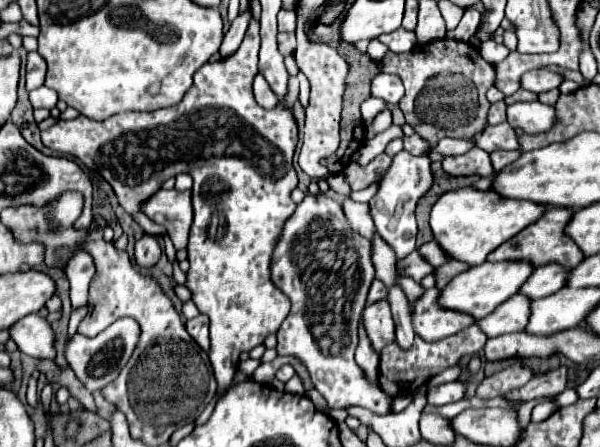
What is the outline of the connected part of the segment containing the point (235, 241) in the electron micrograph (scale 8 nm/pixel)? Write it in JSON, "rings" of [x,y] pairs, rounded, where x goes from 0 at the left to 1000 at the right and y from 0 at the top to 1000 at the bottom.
{"rings":[[[420,43],[400,110],[377,132],[340,141],[323,163],[323,186],[300,230],[247,253],[197,253],[173,271],[153,271],[140,257],[130,257],[120,271],[97,266],[83,289],[70,293],[70,320],[80,333],[120,347],[147,378],[163,383],[187,414],[200,459],[213,477],[223,477],[230,454],[270,418],[280,396],[313,387],[323,400],[323,503],[313,535],[317,602],[310,611],[310,642],[320,651],[320,673],[330,696],[350,714],[347,799],[363,852],[363,875],[330,928],[327,951],[337,951],[353,928],[360,893],[383,866],[397,826],[400,790],[437,772],[443,749],[460,745],[483,700],[483,669],[450,629],[450,566],[473,494],[490,477],[483,432],[493,418],[487,347],[497,315],[497,280],[485,246],[498,213],[498,179],[495,170],[482,172],[480,213],[472,235],[460,233],[450,248],[430,239],[420,213],[420,177],[430,163],[430,105],[430,51]]]}

